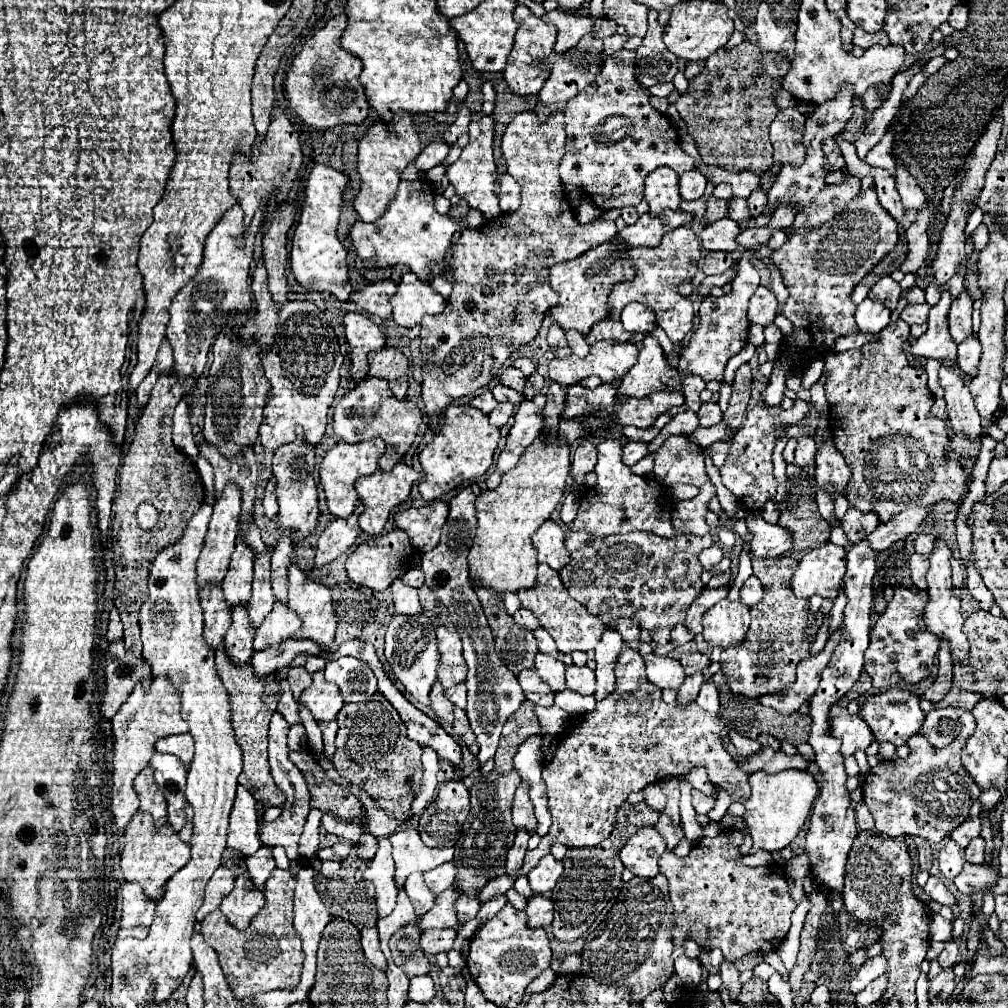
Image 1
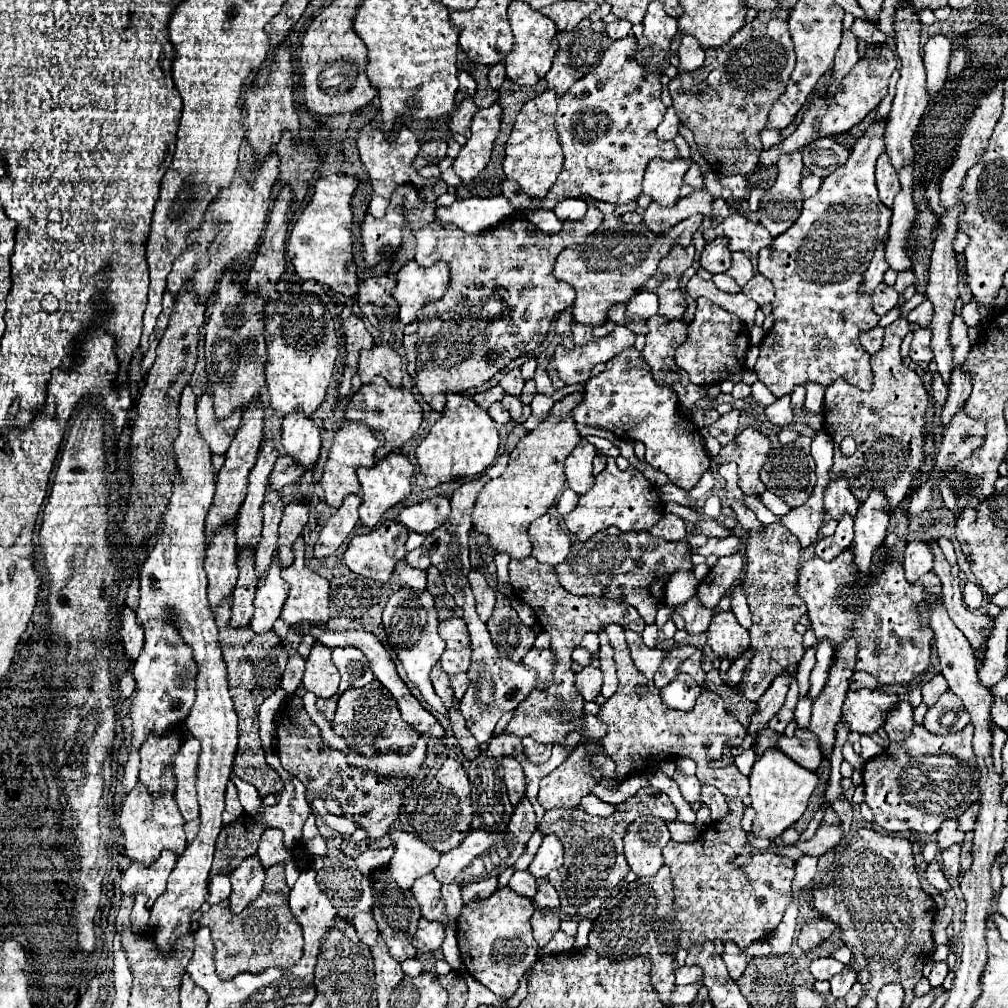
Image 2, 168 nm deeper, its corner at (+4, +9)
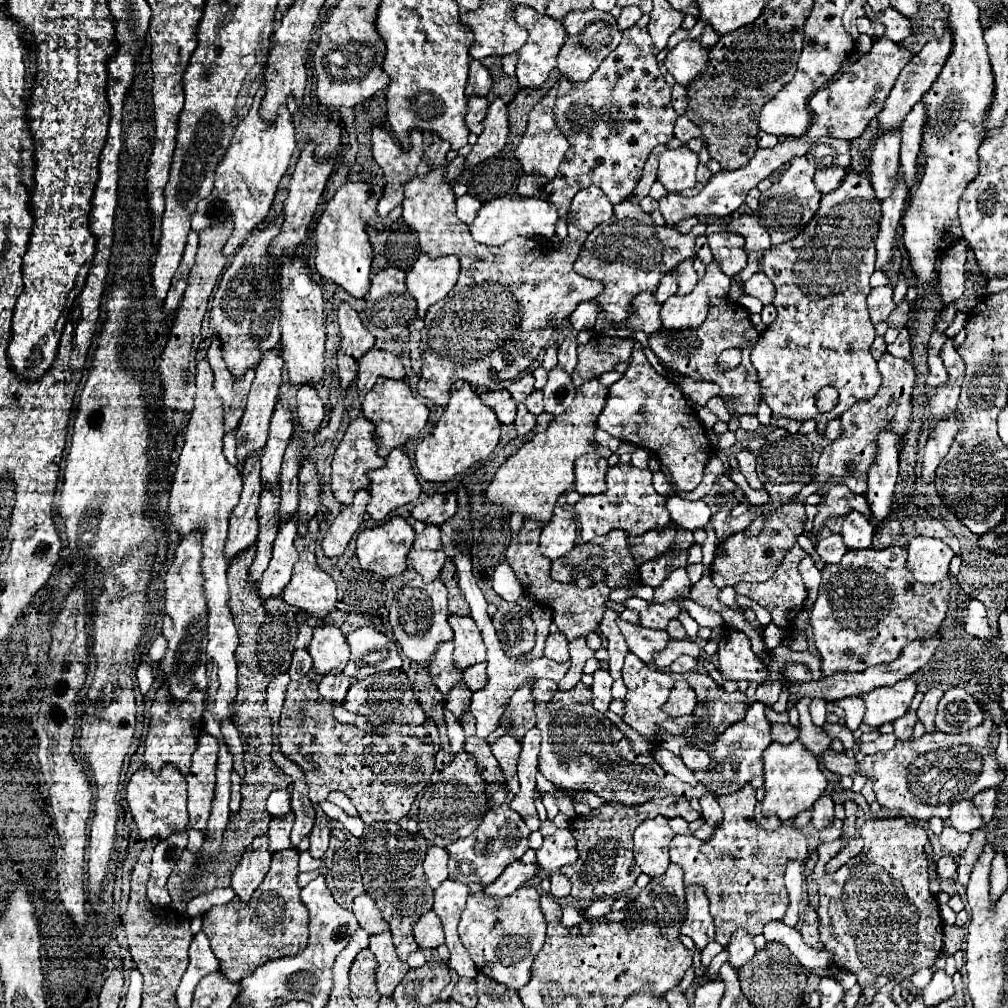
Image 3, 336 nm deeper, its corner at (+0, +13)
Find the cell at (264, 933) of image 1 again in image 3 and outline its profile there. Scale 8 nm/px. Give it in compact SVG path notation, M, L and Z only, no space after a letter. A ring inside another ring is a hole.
M296 849L274 853L270 871L246 905L234 897L226 905L212 907L202 917L202 933L210 939L210 947L220 961L220 971L230 981L242 981L256 967L272 959L296 955L308 943L308 909L300 899L298 873Z

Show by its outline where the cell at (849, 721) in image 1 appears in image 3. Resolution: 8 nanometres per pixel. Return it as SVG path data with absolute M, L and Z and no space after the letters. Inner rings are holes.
M908 677L898 681L892 687L878 687L872 693L862 695L864 703L866 703L866 715L864 715L864 723L872 725L872 727L880 727L888 721L896 721L898 717L902 717L908 707L910 701L916 695L916 679Z

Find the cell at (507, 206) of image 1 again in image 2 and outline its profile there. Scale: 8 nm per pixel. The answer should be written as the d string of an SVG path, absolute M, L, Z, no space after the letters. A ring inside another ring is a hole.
M624 37L616 39L610 49L604 53L600 65L578 79L572 89L568 89L566 95L558 99L558 113L556 113L556 129L560 135L560 145L564 151L564 167L558 175L558 181L552 185L550 193L542 201L530 199L526 193L520 191L518 183L512 179L504 179L502 183L502 195L520 211L520 209L554 209L554 205L562 199L568 197L578 197L578 195L590 195L598 201L606 203L632 203L636 197L642 193L642 175L650 159L660 157L666 161L678 159L678 147L672 141L660 141L656 137L656 127L662 121L662 115L666 107L660 101L660 75L644 71L636 59L636 39L634 37Z

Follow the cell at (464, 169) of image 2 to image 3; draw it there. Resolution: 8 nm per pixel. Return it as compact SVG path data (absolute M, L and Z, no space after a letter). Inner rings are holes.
M494 99L488 109L488 117L484 119L484 131L478 137L478 143L472 147L470 155L466 157L466 169L472 169L474 165L496 155L506 145L506 137L508 137L508 109L502 99Z

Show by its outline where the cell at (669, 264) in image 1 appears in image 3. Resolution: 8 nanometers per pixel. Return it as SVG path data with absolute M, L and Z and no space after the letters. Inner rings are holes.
M686 259L682 263L676 265L676 269L672 271L676 277L678 277L678 295L684 295L684 293L690 293L692 287L698 283L698 277L696 277L696 271L692 269L692 259Z

